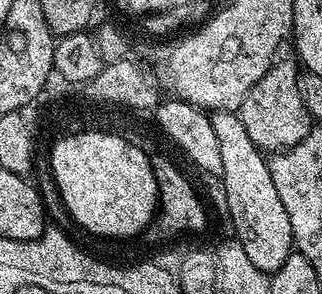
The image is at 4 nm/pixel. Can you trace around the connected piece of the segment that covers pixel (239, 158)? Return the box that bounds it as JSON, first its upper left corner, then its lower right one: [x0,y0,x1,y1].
[209,112,295,274]

